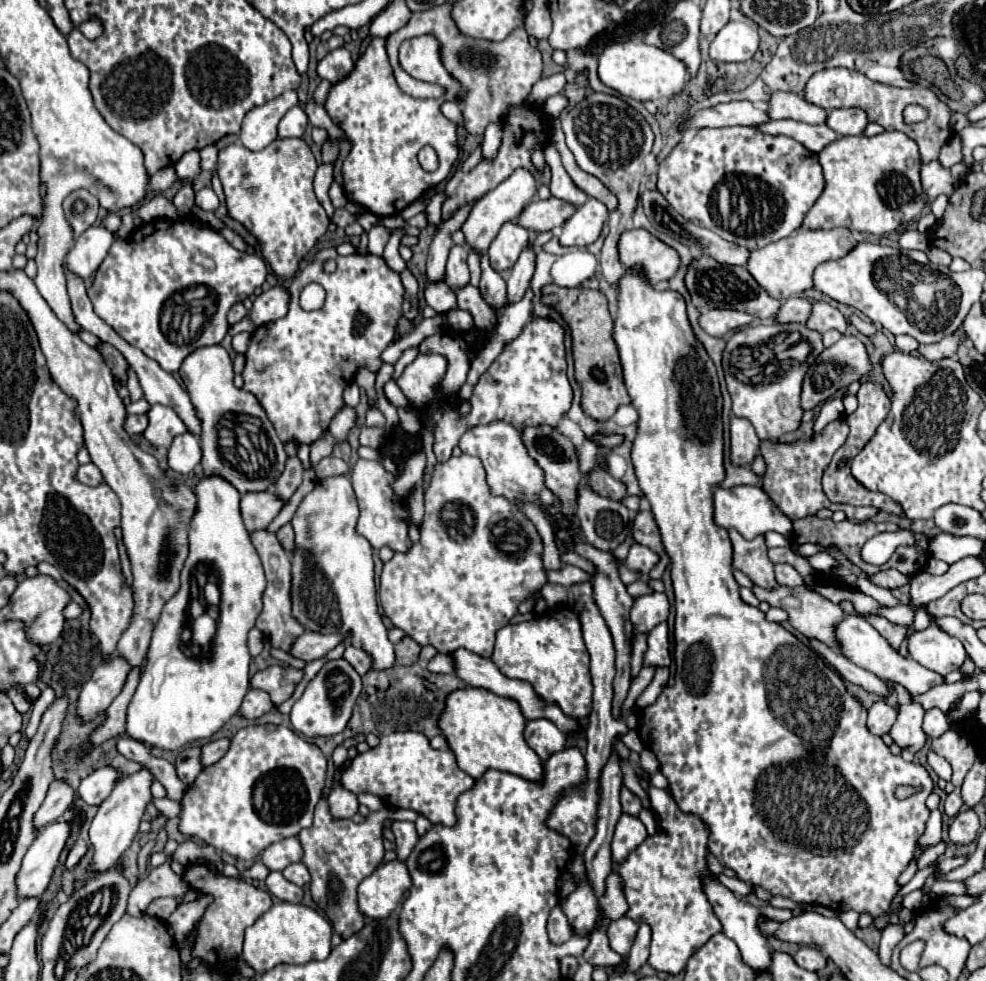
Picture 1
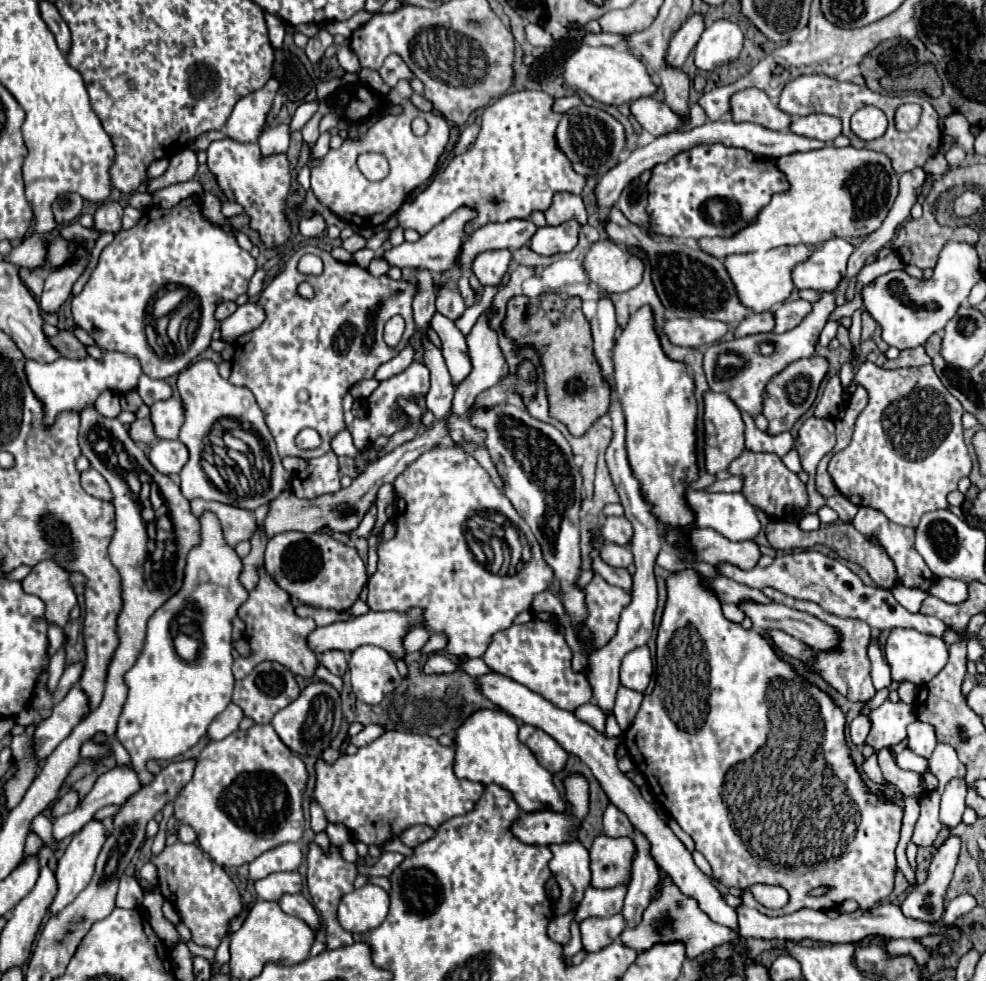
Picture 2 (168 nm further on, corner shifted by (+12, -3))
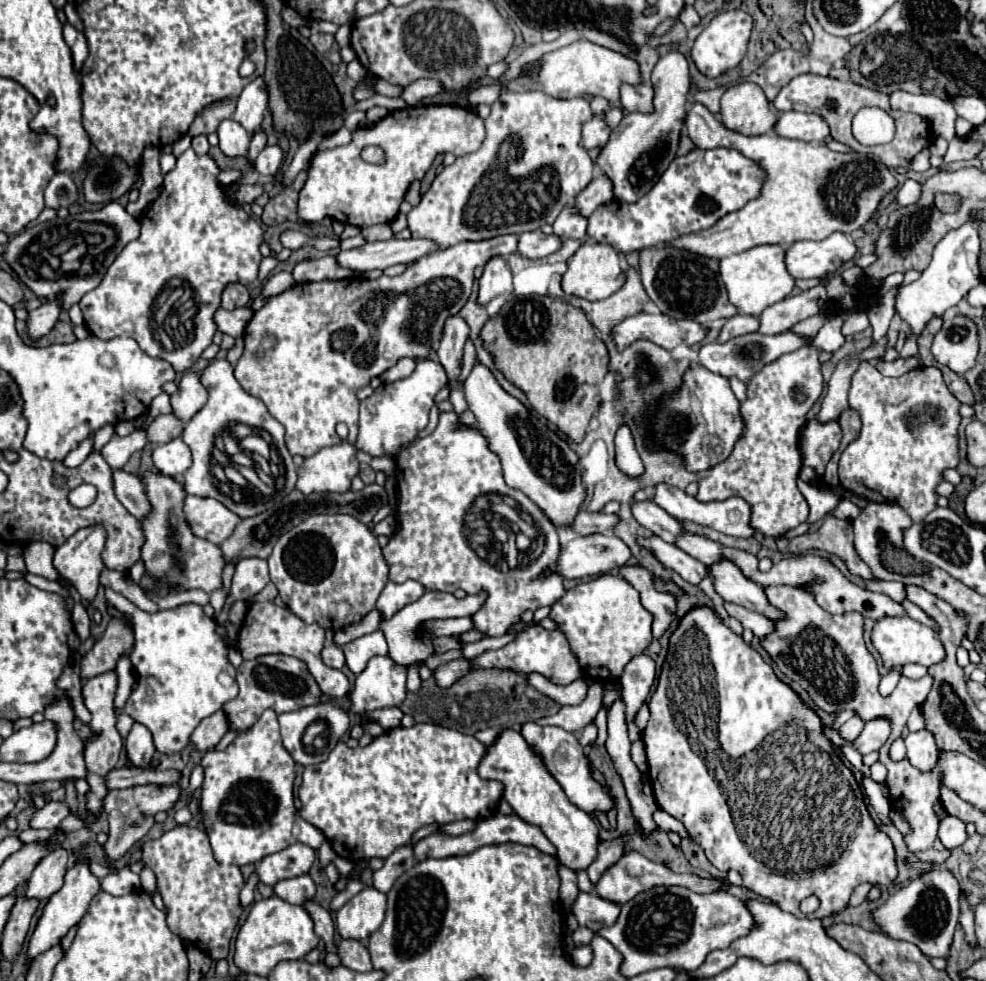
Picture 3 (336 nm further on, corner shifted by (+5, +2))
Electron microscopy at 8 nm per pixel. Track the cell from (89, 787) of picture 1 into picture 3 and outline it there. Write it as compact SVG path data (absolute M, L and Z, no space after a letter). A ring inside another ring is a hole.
M49 801L41 811L37 811L31 819L31 827L35 829L55 829L69 815L69 807L65 801Z

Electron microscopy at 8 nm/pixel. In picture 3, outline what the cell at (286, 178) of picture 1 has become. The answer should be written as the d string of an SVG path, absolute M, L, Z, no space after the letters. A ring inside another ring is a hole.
M225 119L219 129L219 147L227 157L247 157L249 153L249 133L235 123L233 119Z

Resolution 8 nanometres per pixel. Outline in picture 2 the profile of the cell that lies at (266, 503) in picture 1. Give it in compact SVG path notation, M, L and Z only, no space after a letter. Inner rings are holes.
M200 498L192 500L190 508L192 508L192 514L196 518L200 518L200 512L216 514L228 546L236 546L242 540L250 540L252 530L256 528L256 520L254 520L254 514L250 510L242 510L242 508L220 504L220 502L206 502Z

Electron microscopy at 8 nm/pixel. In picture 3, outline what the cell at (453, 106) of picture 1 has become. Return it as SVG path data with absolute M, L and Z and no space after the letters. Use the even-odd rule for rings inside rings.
M417 79L417 81L409 83L407 87L403 87L401 99L403 99L407 105L417 105L421 99L433 97L433 95L437 95L439 91L441 91L439 81L435 81L435 79Z

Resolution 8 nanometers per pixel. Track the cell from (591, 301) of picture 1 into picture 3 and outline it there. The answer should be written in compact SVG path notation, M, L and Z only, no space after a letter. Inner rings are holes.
M511 297L497 315L493 315L485 327L481 329L481 337L485 341L485 349L493 353L497 369L503 371L503 375L523 389L527 393L527 399L531 401L533 409L553 421L565 435L569 435L573 441L583 441L589 421L595 415L595 411L601 405L599 385L603 377L609 371L609 355L605 343L597 337L593 325L589 323L583 309L577 309L569 305L567 301L559 297Z

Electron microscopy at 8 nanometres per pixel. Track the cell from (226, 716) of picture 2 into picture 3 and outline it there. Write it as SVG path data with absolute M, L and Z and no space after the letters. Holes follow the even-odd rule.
M219 709L215 715L203 719L203 723L199 723L199 727L195 729L195 735L191 735L191 743L195 749L205 753L205 751L213 749L227 731L229 731L229 717L223 709Z

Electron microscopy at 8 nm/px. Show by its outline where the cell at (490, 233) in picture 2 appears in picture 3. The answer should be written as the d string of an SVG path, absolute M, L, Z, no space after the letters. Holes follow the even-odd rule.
M499 235L499 237L493 237L493 239L463 241L463 243L457 243L457 245L453 245L453 247L447 247L447 249L435 249L435 251L431 251L429 255L421 257L419 261L411 263L411 265L407 267L407 271L401 273L401 275L397 275L397 277L381 275L379 279L359 279L359 277L351 277L351 279L343 279L343 281L295 283L293 287L285 289L283 293L267 297L265 305L253 315L253 319L251 319L251 323L247 325L245 335L243 335L243 339L245 339L245 349L243 349L241 359L239 359L237 365L235 365L235 377L237 377L237 381L245 387L245 391L249 391L251 395L259 397L259 399L267 405L269 413L271 413L279 423L283 423L283 427L285 427L285 431L287 431L287 433L285 433L285 445L287 445L287 449L289 449L291 455L311 457L311 455L315 455L315 453L317 453L319 449L323 449L323 447L339 445L341 439L339 439L339 435L335 433L335 425L337 425L339 421L347 423L347 427L349 427L349 437L347 437L347 441L349 441L349 443L355 443L355 437L357 437L357 415L359 415L357 391L359 391L361 387L369 385L369 381L371 381L373 377L379 377L385 369L389 369L391 365L395 365L401 357L423 359L423 357L429 355L431 349L437 349L439 339L441 339L441 331L443 331L443 319L445 319L447 315L459 313L461 307L467 303L467 299L469 299L469 295L471 295L471 285L473 285L473 279L475 279L475 277L473 277L475 267L477 267L477 265L485 265L485 263L487 263L491 257L495 257L495 255L509 255L509 253L513 253L513 251L517 251L517 235ZM267 335L275 337L277 343L275 343L275 347L271 347L271 349L263 351L261 355L257 355L259 349L261 349L261 341L263 341L263 337L267 337Z

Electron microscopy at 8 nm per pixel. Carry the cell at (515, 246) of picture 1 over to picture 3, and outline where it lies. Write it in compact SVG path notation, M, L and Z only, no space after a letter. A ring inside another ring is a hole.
M501 255L491 257L485 265L483 277L479 279L479 303L487 305L493 297L511 291L513 285L511 285L511 271L507 261Z

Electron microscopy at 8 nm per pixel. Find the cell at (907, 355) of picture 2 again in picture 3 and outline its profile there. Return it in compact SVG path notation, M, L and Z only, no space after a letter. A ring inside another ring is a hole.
M915 355L915 357L909 357L909 359L895 359L895 361L879 361L877 363L877 369L883 373L883 375L887 375L887 377L901 377L903 373L907 373L907 371L911 371L911 369L915 369L915 367L919 367L919 355Z

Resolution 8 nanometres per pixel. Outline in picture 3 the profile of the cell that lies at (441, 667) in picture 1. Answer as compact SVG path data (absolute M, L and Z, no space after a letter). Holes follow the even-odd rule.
M527 673L525 675L527 683L537 689L539 693L543 693L545 697L553 699L557 705L579 705L585 699L585 691L583 691L583 679L575 679L569 685L555 685L549 679L545 679L539 673Z

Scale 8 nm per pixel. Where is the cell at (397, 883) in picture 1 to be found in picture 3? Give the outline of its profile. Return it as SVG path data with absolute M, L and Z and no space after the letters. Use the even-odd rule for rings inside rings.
M365 887L351 897L337 913L335 923L343 939L365 939L377 931L385 919L387 895L375 887Z

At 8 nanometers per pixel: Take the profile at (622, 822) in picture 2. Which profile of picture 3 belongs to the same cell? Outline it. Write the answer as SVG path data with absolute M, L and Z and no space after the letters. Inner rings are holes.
M623 835L611 839L611 841L603 841L603 843L599 845L599 857L597 857L597 861L591 863L591 867L587 869L591 881L597 883L599 875L601 875L611 863L615 863L623 853L625 853L625 837L623 837Z

